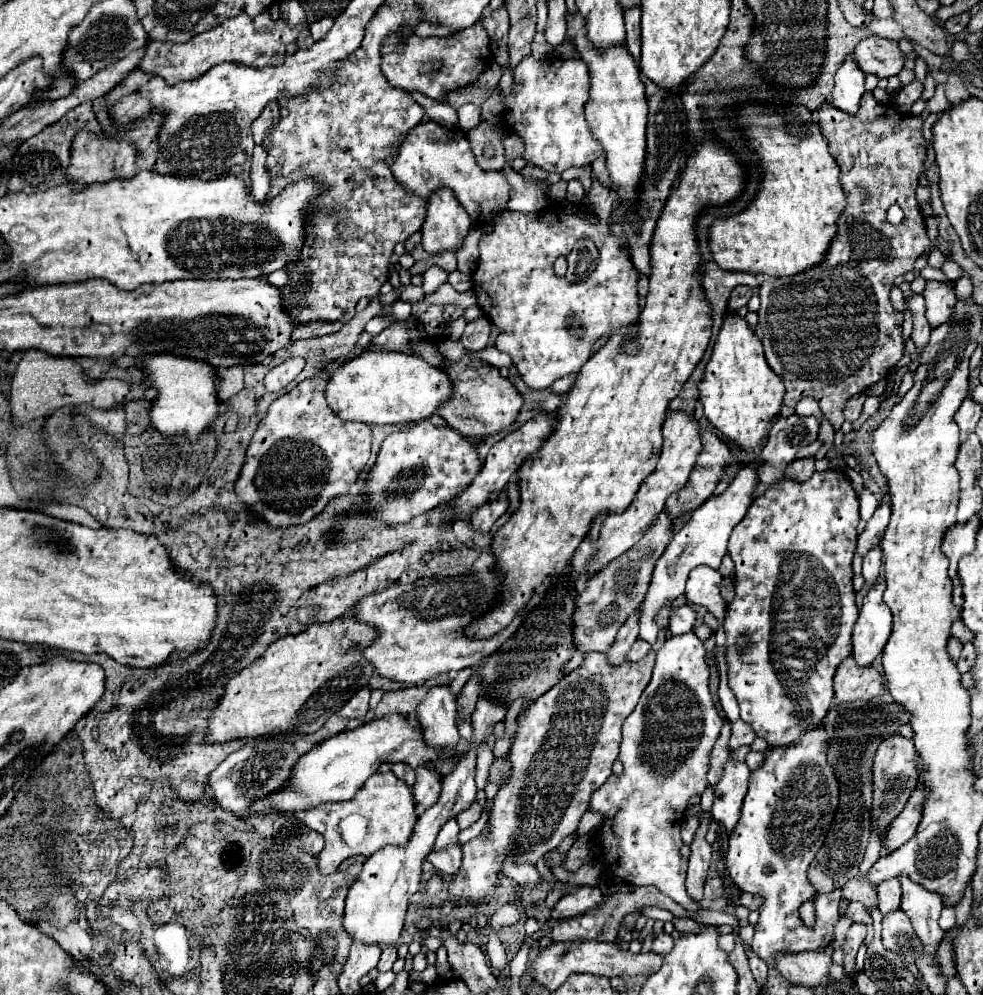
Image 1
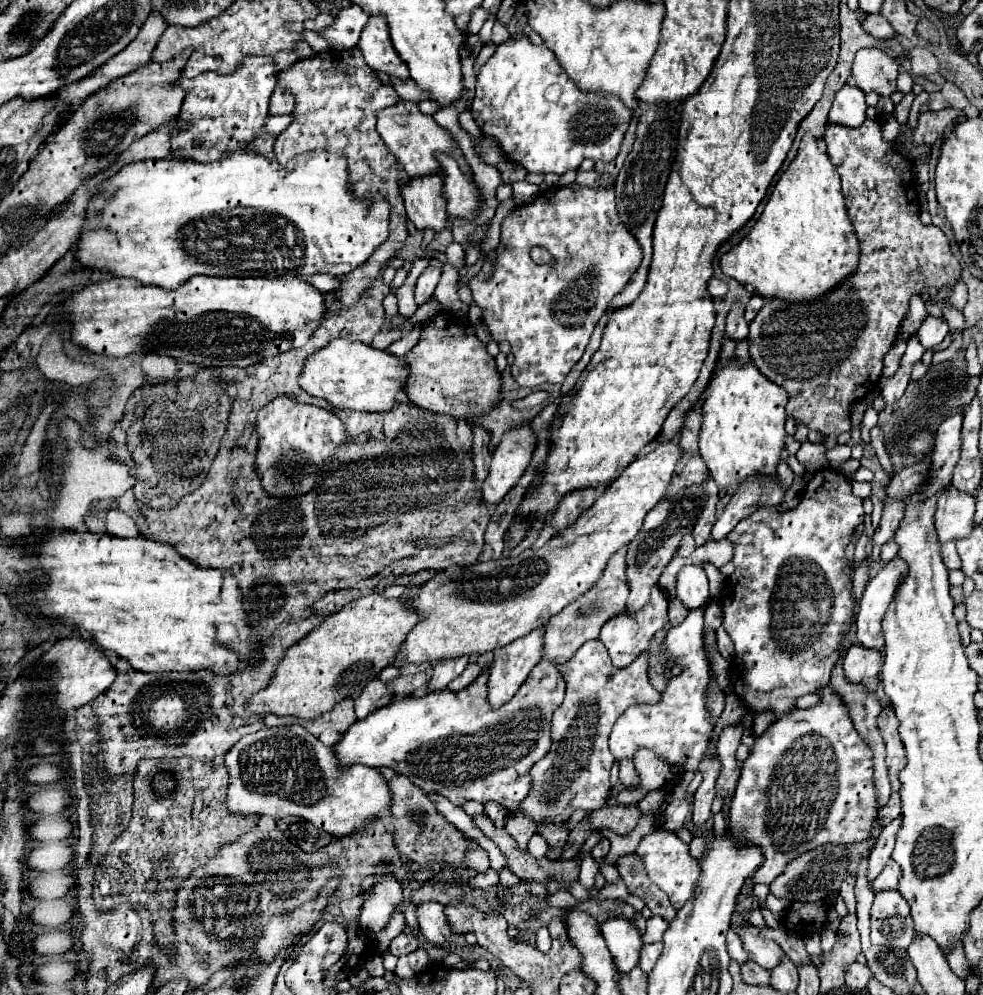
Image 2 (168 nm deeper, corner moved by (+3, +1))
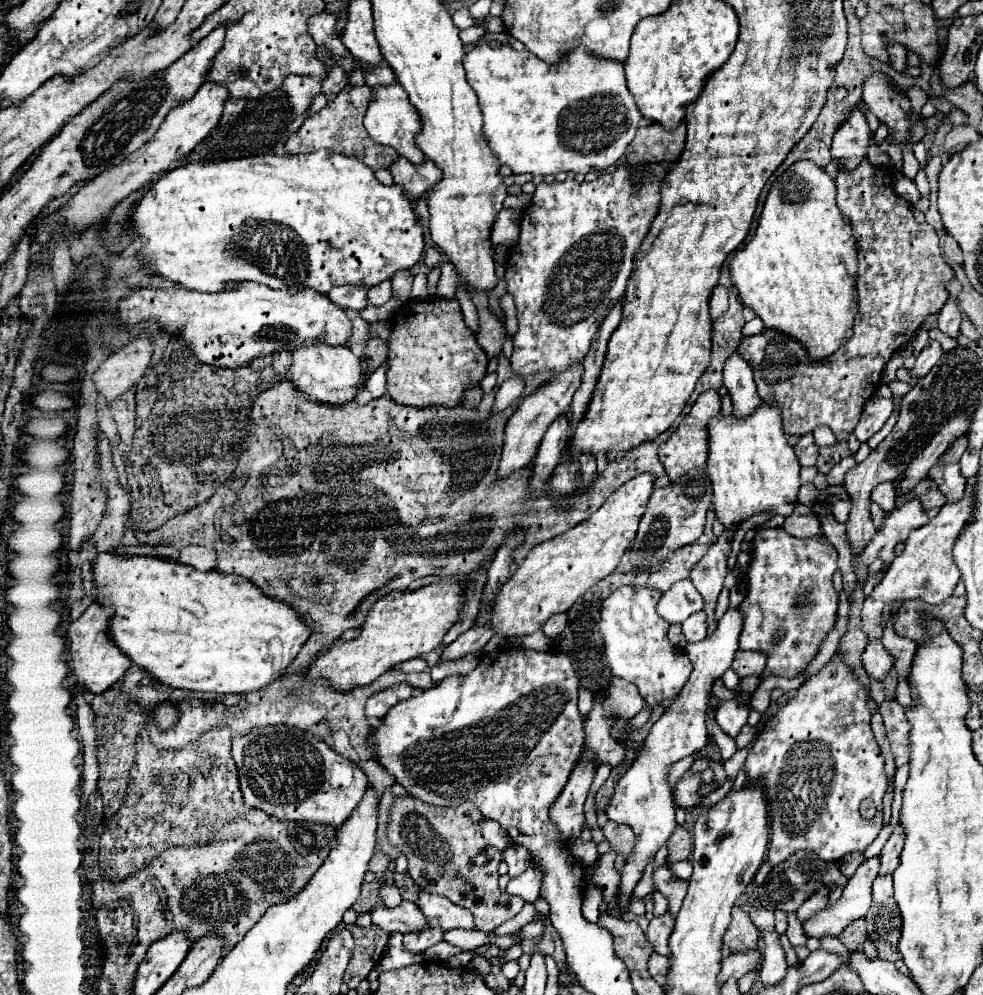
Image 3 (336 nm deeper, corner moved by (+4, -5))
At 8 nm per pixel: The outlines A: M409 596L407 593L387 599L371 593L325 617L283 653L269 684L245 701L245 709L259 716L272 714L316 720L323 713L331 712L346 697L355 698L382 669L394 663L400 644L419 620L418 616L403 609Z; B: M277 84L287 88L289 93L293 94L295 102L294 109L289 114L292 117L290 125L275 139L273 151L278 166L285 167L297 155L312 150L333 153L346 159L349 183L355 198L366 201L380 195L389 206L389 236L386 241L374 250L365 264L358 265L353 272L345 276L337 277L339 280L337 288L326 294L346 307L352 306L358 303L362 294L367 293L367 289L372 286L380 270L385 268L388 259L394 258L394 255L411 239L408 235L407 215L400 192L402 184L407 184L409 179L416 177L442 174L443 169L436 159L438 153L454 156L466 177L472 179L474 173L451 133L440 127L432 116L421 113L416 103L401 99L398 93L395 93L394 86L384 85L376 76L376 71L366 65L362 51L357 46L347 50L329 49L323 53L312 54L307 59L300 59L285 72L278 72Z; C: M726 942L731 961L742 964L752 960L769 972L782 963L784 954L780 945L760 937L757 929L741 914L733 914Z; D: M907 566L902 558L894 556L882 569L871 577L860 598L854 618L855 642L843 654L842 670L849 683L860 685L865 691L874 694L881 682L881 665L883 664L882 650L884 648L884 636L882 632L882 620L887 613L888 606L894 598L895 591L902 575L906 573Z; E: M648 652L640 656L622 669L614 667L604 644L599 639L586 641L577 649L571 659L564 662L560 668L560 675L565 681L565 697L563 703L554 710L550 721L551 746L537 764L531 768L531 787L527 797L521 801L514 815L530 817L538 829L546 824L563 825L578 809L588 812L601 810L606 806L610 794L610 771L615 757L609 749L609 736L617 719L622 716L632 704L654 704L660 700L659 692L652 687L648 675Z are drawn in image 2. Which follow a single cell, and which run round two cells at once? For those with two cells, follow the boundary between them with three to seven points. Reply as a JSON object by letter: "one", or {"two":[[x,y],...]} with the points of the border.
{"A":"one","B":{"two":[[402,100],[383,108],[376,114],[376,129],[385,147],[409,178]]},"C":{"two":[[731,927],[738,935],[743,947],[742,949],[750,959]]},"D":{"two":[[854,642],[862,647],[876,648],[881,651]]},"E":"one"}

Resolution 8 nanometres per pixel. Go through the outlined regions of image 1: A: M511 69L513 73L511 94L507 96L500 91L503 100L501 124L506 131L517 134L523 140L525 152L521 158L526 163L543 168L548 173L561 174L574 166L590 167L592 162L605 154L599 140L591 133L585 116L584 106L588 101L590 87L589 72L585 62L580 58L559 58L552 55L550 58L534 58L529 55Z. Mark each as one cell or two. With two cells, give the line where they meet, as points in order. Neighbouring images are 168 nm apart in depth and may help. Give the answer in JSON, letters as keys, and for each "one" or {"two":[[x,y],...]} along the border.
{"A":"one"}

